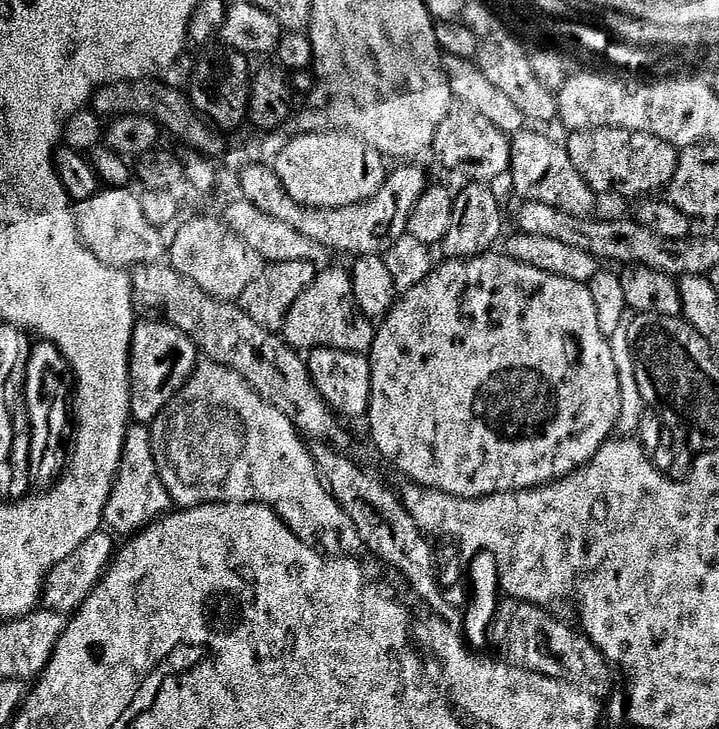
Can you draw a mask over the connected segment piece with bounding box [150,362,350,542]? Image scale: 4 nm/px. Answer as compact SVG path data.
M211 362L197 363L184 389L150 427L154 462L158 462L158 474L162 474L173 505L187 510L199 504L266 504L269 508L283 510L284 523L305 542L311 541L315 532L349 531L347 514L324 483L309 445L290 418L267 404L241 376L234 374L234 370Z

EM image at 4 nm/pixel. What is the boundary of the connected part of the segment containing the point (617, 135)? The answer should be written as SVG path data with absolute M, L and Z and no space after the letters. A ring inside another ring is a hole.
M591 128L585 132L573 132L567 137L566 147L570 154L570 162L574 162L574 170L582 174L582 178L592 187L593 192L613 192L616 196L640 196L648 198L659 190L667 189L674 178L676 167L680 161L680 152L670 142L662 142L662 138L654 138L654 134L631 132L625 128Z

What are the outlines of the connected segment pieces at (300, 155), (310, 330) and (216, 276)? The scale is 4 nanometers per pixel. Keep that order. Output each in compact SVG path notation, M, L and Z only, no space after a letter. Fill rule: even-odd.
M335 130L305 132L289 139L286 150L274 161L282 186L300 204L311 208L341 208L369 200L388 178L385 157L370 148L359 136Z
M347 267L327 268L317 271L306 294L302 294L302 298L298 298L298 302L294 302L294 306L290 308L290 314L286 314L282 338L297 350L333 348L347 352L371 353L377 325L366 314L362 314L354 298L351 271Z
M200 216L197 220L186 220L175 229L176 237L173 240L171 237L170 240L172 268L178 270L178 274L190 278L194 286L206 290L206 294L210 294L216 300L239 301L246 286L250 286L250 282L254 282L258 274L262 274L266 263L262 254L246 246L246 242L238 238L238 234L234 234L224 225L223 219Z

